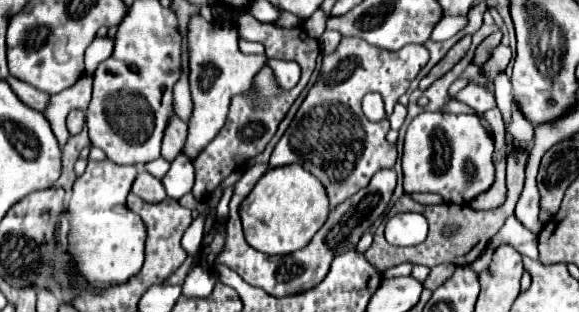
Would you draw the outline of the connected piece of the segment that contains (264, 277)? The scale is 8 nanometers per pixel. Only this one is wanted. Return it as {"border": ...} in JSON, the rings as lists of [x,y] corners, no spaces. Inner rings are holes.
{"border":[[[255,164],[251,168],[245,170],[245,174],[235,182],[233,186],[233,196],[229,202],[229,218],[225,224],[225,244],[223,250],[215,256],[215,264],[225,264],[231,270],[235,270],[245,282],[263,288],[265,292],[269,292],[271,296],[289,296],[301,290],[309,290],[315,284],[319,284],[325,274],[329,272],[329,264],[331,260],[347,250],[353,250],[359,242],[359,238],[371,228],[371,224],[385,212],[385,208],[389,206],[391,194],[395,190],[395,180],[397,174],[395,170],[383,168],[379,170],[373,178],[371,184],[363,190],[359,190],[355,196],[351,196],[349,200],[345,200],[343,204],[335,206],[329,212],[327,222],[317,230],[317,234],[311,238],[311,242],[291,254],[285,256],[267,256],[261,252],[255,252],[255,248],[251,248],[245,238],[243,238],[243,230],[241,230],[241,220],[239,220],[239,204],[243,202],[243,198],[253,190],[253,186],[257,184],[257,180],[263,176],[263,172],[267,170],[267,164]]]}

